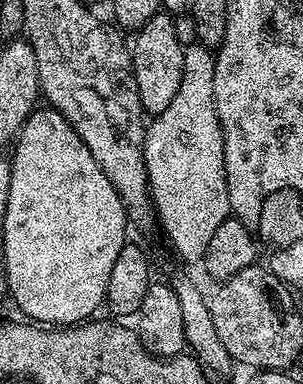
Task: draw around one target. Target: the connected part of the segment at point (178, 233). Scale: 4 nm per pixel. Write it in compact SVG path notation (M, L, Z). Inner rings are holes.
M209 47L185 48L180 89L176 89L168 109L149 120L144 141L144 161L157 222L166 230L175 253L186 263L205 260L216 229L232 215L224 173L224 137L214 100L215 58Z

